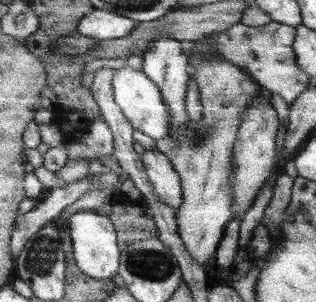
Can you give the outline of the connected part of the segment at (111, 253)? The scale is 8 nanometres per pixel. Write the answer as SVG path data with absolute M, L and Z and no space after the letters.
M90 210L74 213L69 222L74 256L81 271L100 280L110 280L115 273L119 273L123 251L118 243L116 224L108 216Z

